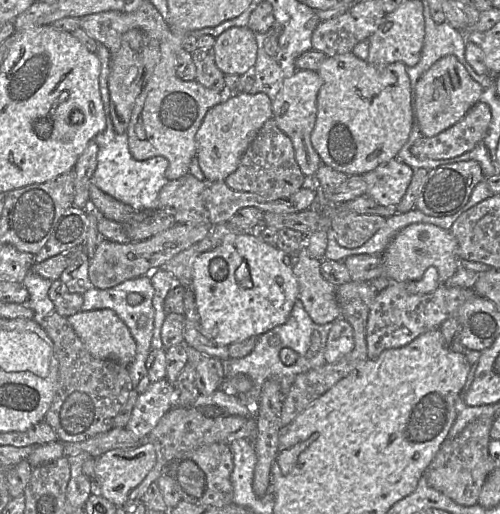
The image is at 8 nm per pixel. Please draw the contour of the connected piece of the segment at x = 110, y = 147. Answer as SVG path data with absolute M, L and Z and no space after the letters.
M102 44L97 45L96 55L100 60L99 91L106 119L106 128L93 139L98 146L97 166L92 177L95 184L105 194L127 204L137 211L152 211L159 208L160 190L167 184L165 176L169 162L163 156L156 156L144 161L135 160L128 149L127 134L114 131L109 110L109 91L107 78L109 75L110 52Z

